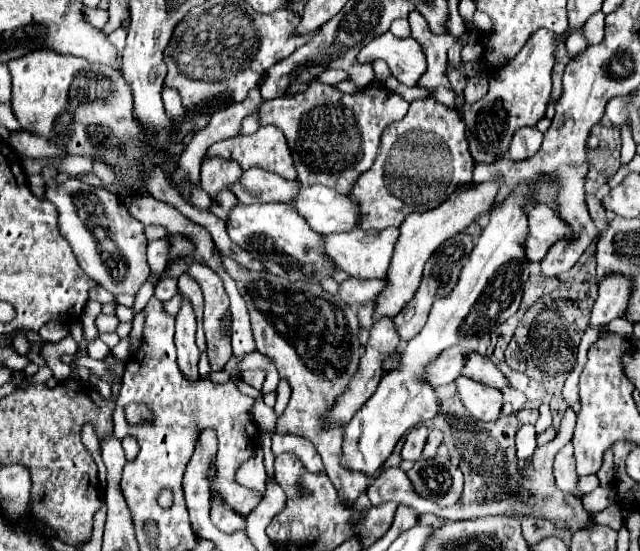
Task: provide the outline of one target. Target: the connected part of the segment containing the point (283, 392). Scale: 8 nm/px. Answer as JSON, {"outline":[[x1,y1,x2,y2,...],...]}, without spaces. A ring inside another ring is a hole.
{"outline":[[281,379,279,387,277,387,277,403,275,403,275,413,277,415,281,415,287,401,289,401,289,383,285,379]]}

